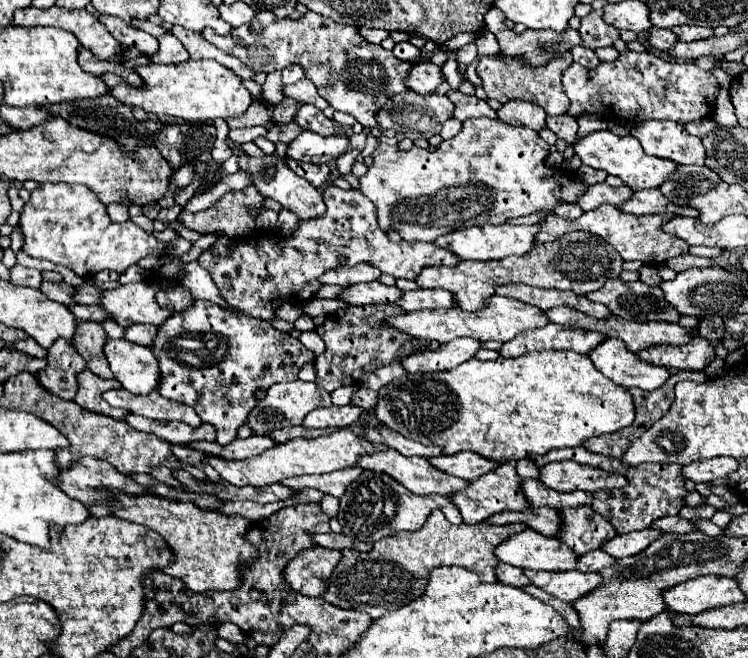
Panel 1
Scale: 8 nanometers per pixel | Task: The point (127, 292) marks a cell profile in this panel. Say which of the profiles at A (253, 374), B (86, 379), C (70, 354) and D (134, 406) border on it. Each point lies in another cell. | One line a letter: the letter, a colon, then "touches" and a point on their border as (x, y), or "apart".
A: touches (164, 320)
B: apart
C: apart
D: apart

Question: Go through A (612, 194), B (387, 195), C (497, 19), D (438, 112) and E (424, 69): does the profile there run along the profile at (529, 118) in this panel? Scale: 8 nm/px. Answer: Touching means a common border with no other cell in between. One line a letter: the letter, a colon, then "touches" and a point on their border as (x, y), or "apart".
A: apart
B: touches (517, 126)
C: apart
D: apart
E: apart

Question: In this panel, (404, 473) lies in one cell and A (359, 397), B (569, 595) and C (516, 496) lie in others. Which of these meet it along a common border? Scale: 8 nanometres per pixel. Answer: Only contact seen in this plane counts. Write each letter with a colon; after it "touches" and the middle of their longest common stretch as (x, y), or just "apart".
A: apart
B: apart
C: touches (459, 489)

